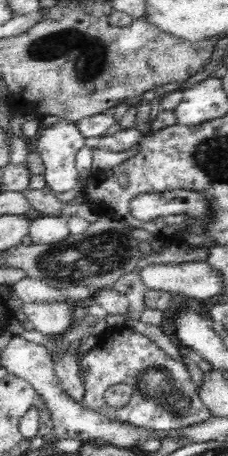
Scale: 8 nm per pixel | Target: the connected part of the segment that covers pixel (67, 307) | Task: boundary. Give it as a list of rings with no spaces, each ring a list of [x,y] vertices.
[[[67,302],[21,303],[17,306],[27,315],[27,320],[33,322],[34,329],[45,336],[58,337],[75,323],[74,306]]]

